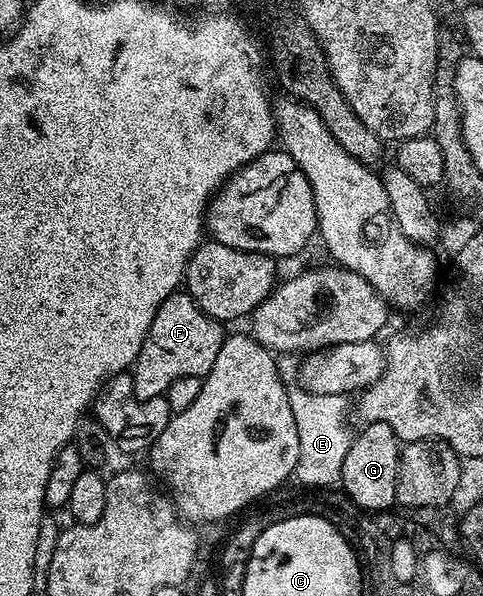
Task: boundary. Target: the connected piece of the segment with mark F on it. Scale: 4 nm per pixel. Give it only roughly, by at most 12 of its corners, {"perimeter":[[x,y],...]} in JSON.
{"perimeter":[[189,292],[164,298],[130,372],[136,398],[206,377],[224,339]]}

